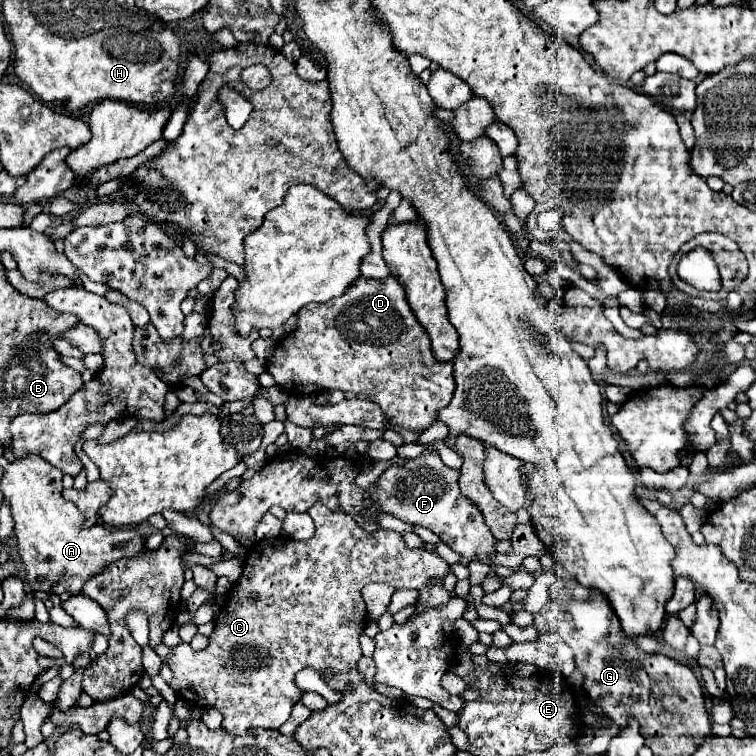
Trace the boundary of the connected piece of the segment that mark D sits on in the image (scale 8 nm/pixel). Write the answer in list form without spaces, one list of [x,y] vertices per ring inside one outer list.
[[[360,277],[346,295],[336,297],[326,305],[306,305],[306,309],[300,309],[298,329],[280,341],[268,363],[268,371],[290,395],[310,395],[324,389],[340,389],[344,393],[366,391],[386,417],[394,421],[394,427],[410,431],[428,429],[434,423],[436,413],[450,403],[456,387],[452,363],[446,365],[434,359],[430,337],[416,321],[416,315],[404,297],[404,289],[394,277],[388,277],[386,281]]]

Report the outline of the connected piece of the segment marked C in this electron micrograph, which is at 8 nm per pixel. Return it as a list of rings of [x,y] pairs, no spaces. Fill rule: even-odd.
[[[316,503],[310,507],[308,511],[314,519],[314,525],[316,525],[316,533],[312,539],[308,541],[294,541],[294,539],[286,539],[286,537],[276,537],[276,539],[270,539],[270,541],[256,541],[254,545],[248,547],[248,557],[244,561],[244,573],[242,577],[238,579],[238,585],[236,585],[236,591],[232,589],[228,593],[228,603],[224,605],[224,609],[220,611],[218,619],[216,619],[216,627],[214,627],[214,633],[210,635],[210,645],[204,649],[204,651],[194,651],[188,643],[180,643],[178,647],[172,649],[172,659],[168,661],[168,667],[174,671],[174,679],[172,679],[172,689],[176,691],[178,697],[184,697],[186,701],[194,701],[198,707],[216,707],[222,715],[224,715],[224,721],[222,721],[222,727],[230,733],[230,735],[242,735],[246,733],[248,729],[256,729],[256,727],[262,727],[262,729],[278,729],[288,717],[291,715],[292,707],[296,704],[302,693],[302,690],[298,689],[294,685],[294,675],[296,671],[304,669],[304,667],[314,667],[316,671],[324,671],[324,669],[332,669],[332,671],[344,671],[344,669],[352,669],[356,667],[356,663],[360,661],[362,657],[362,651],[360,651],[360,635],[362,635],[362,629],[364,629],[364,621],[366,621],[366,603],[362,599],[362,587],[368,585],[368,583],[386,583],[390,587],[396,587],[396,589],[418,589],[420,591],[420,597],[416,601],[416,607],[414,607],[414,613],[408,617],[408,619],[414,619],[418,613],[424,613],[426,609],[434,609],[434,607],[442,607],[442,605],[448,605],[450,601],[450,593],[444,589],[442,585],[442,577],[450,571],[450,565],[444,563],[440,559],[438,553],[434,551],[428,551],[424,547],[418,547],[418,549],[410,549],[406,547],[406,543],[402,541],[402,535],[396,533],[396,531],[386,531],[386,529],[378,529],[374,533],[368,533],[368,531],[362,531],[356,521],[348,515],[348,513],[334,513],[332,509],[326,509],[322,503]],[[250,593],[256,593],[258,595],[258,601],[252,601],[250,599]],[[322,617],[338,617],[334,619],[328,627],[326,619]]]

